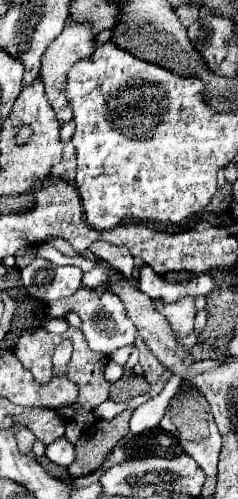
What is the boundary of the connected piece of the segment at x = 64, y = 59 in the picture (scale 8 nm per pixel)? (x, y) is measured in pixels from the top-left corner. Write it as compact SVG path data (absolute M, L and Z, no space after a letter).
M68 23L64 27L64 31L50 43L50 47L46 49L44 57L42 57L42 67L40 67L40 79L44 83L44 93L48 97L48 103L52 105L54 113L56 113L56 119L60 125L68 123L72 119L70 115L70 107L66 103L66 75L70 71L70 67L74 63L78 63L80 59L88 57L94 53L94 37L90 35L90 27L82 27L82 23Z

